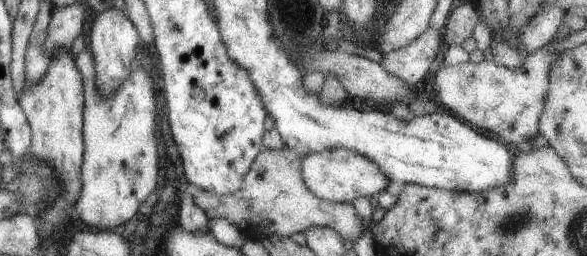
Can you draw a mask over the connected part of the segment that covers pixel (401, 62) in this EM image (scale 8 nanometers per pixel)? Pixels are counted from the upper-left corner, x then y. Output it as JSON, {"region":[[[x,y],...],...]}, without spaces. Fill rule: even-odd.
{"region":[[[426,29],[418,38],[408,43],[406,47],[400,47],[396,51],[390,51],[382,56],[380,64],[384,71],[396,75],[406,83],[406,87],[414,89],[417,81],[420,81],[430,63],[434,59],[438,47],[442,42],[442,31]]]}

